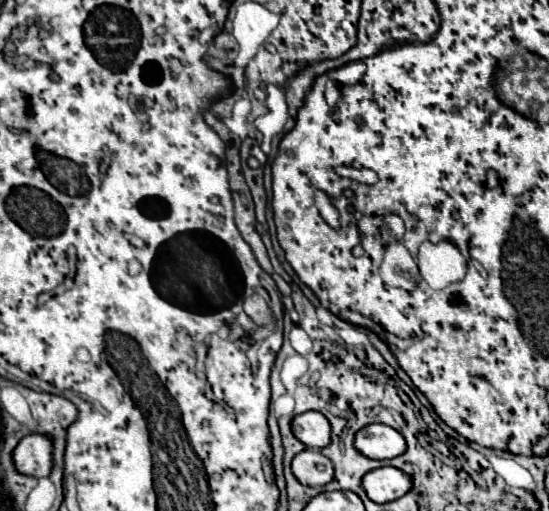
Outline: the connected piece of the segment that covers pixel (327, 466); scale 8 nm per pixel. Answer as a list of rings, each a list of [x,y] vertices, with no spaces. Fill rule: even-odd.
[[[304,450],[292,460],[292,472],[304,486],[324,486],[334,478],[334,466],[322,452]]]

